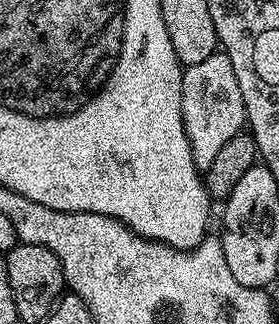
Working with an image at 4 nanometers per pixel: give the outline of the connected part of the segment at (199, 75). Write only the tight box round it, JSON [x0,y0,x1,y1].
[181,49,247,173]

